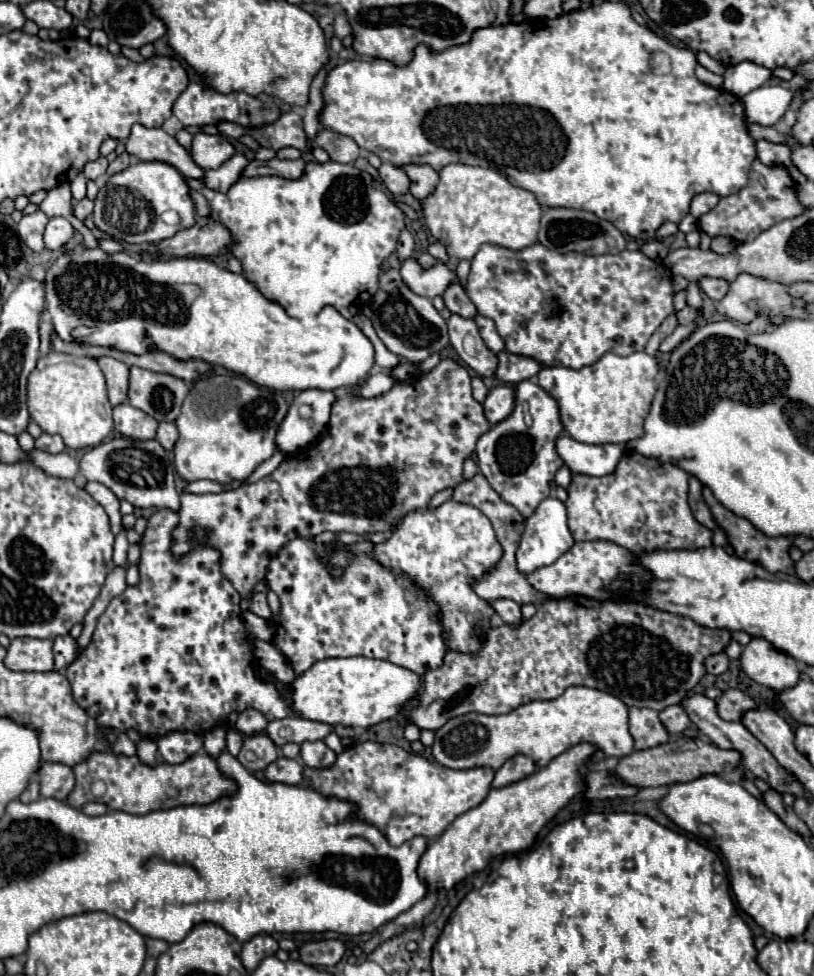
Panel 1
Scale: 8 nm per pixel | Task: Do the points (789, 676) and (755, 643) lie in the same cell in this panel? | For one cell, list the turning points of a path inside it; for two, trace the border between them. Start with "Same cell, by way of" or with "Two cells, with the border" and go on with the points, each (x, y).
Same cell, by way of (769, 664)

